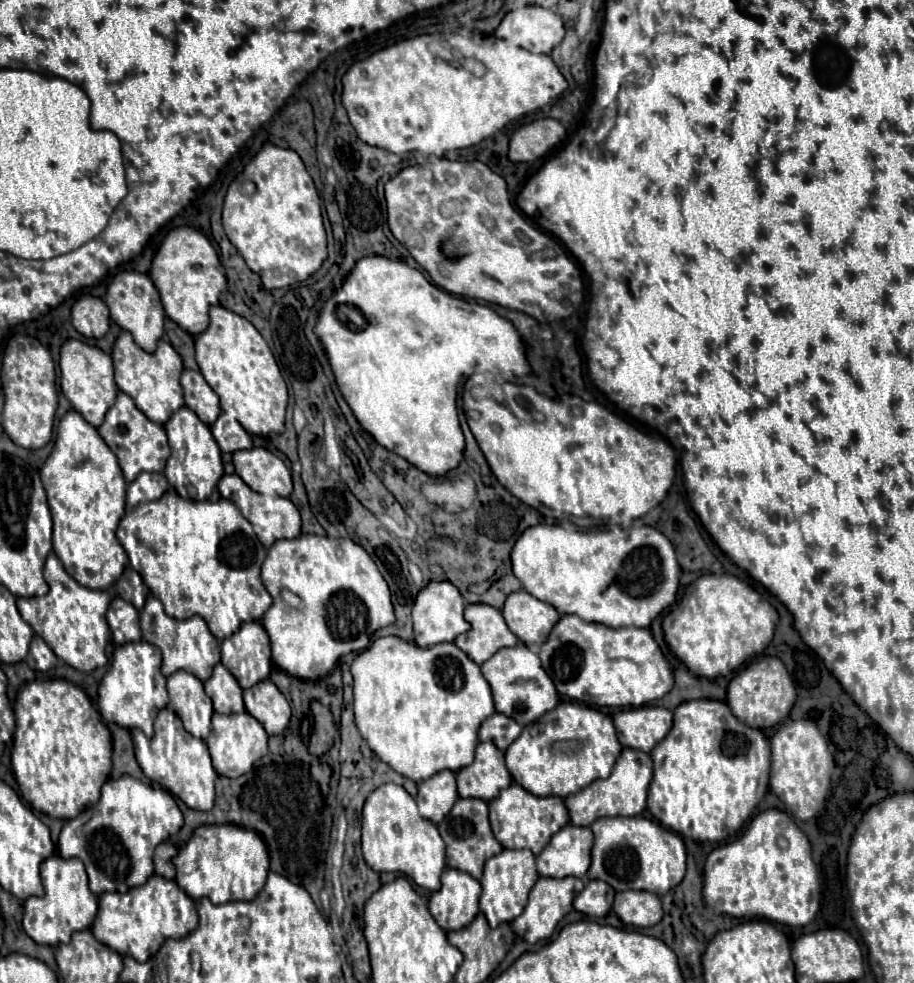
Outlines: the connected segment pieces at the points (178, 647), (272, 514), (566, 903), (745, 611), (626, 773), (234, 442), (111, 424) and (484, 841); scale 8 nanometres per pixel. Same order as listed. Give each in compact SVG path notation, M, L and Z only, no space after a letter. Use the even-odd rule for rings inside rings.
M151 596L147 600L147 604L143 606L143 610L139 612L139 618L141 618L143 640L147 640L149 644L155 644L163 654L163 668L161 668L163 676L171 676L177 670L191 672L193 676L197 676L203 682L211 676L213 666L219 664L221 642L209 632L205 620L201 616L193 616L187 620L175 620L175 618L167 616L163 610L163 604Z
M237 474L223 476L219 480L217 490L219 490L221 498L231 500L241 510L241 514L249 520L249 524L253 526L253 532L257 534L259 542L265 548L269 548L275 540L281 540L281 538L297 538L297 536L301 536L301 516L299 516L299 510L295 508L295 504L289 498L279 498L279 496L273 498L273 496L257 494Z
M539 878L537 884L533 886L533 890L529 892L529 902L525 906L525 910L521 912L521 916L517 916L511 926L515 930L515 934L519 938L523 938L529 944L535 944L543 938L549 938L553 934L553 930L557 928L559 920L571 910L573 898L583 890L585 882L581 878L563 878L563 880L555 880L555 878Z
M707 574L697 578L671 614L663 618L663 632L671 652L691 674L715 680L733 674L749 658L761 654L773 640L775 622L775 608L747 582L729 574Z
M625 748L607 780L595 780L581 792L569 796L565 806L575 826L591 826L599 816L639 816L647 806L647 788L651 784L651 758L641 750Z
M225 412L211 426L211 432L213 432L215 442L219 444L221 452L237 452L237 450L251 450L253 448L251 436L245 432L245 428L237 420L227 416Z
M123 392L117 394L115 404L109 408L105 416L105 422L97 430L101 438L105 440L105 444L111 448L111 452L117 456L127 482L135 480L139 472L163 472L163 464L167 462L167 456L171 454L167 444L167 434L163 432L161 424L147 420L127 394Z
M467 798L467 800L457 800L455 808L445 816L445 820L437 826L439 834L447 846L447 866L471 874L475 880L481 878L483 874L483 864L491 856L499 854L503 846L495 840L489 818L487 818L487 804L477 798Z

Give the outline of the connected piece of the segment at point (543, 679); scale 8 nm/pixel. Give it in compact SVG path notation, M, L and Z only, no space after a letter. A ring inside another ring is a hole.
M517 644L515 648L499 648L499 652L481 664L481 674L491 686L495 712L511 716L511 720L515 720L519 726L535 722L539 716L559 704L555 684L551 684L551 678L547 672L543 672L539 656L525 644Z

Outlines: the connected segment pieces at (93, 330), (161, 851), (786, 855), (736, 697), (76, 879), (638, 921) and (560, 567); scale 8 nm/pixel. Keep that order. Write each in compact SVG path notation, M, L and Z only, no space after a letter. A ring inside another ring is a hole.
M81 296L71 308L71 324L85 338L103 338L109 330L109 312L103 300Z
M163 842L155 850L155 874L157 876L167 876L167 880L175 878L175 868L173 868L173 858L177 856L177 846L171 842Z
M775 808L755 816L735 842L713 850L705 860L703 880L705 904L715 914L759 916L795 928L807 926L820 910L821 880L811 858L811 844L795 822Z
M757 658L755 662L751 662L747 668L743 668L741 672L737 672L737 676L729 682L727 688L727 706L731 708L733 716L741 722L745 722L751 728L773 728L777 726L781 720L785 720L795 704L795 686L793 680L789 676L789 672L785 670L783 662L779 658Z
M53 856L41 866L41 880L45 894L41 898L27 898L23 908L23 930L37 944L59 946L71 940L73 932L87 930L97 916L97 896L89 890L89 880L85 866L79 858L63 860L61 856Z
M617 892L613 910L623 924L637 928L655 926L663 918L661 900L651 892Z
M539 524L519 536L511 552L511 562L515 576L531 596L551 604L561 616L577 614L585 622L605 624L609 628L649 628L651 622L675 602L681 572L671 542L651 526L633 526L629 530L615 526L609 530L577 532Z

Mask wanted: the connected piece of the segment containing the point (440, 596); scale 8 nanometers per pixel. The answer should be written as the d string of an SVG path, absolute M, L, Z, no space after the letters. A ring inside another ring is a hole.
M431 582L425 586L413 604L413 626L415 626L415 644L419 648L431 648L443 642L455 642L463 632L471 630L471 624L463 618L463 598L451 582Z

